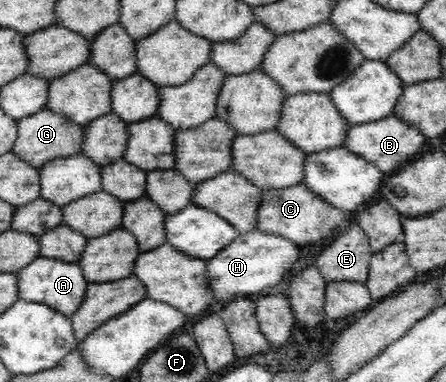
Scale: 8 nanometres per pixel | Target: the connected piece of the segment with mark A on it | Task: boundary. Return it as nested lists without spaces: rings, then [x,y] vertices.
[[[41,255],[34,258],[33,262],[30,262],[24,269],[19,269],[16,276],[18,276],[18,298],[46,304],[67,317],[70,317],[82,303],[88,283],[77,262],[65,262]]]

